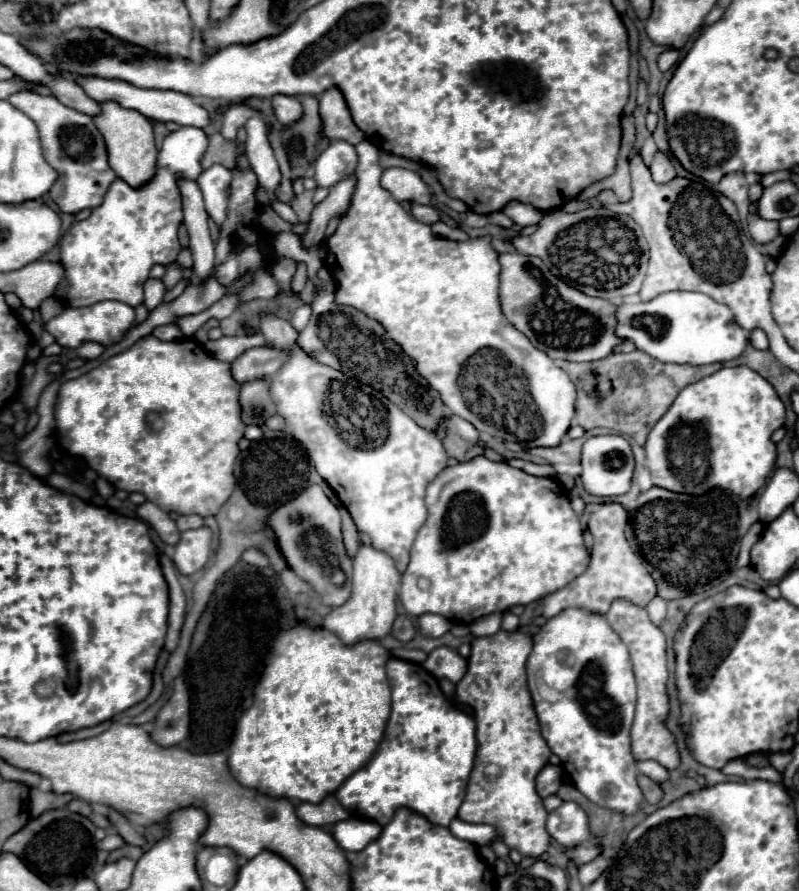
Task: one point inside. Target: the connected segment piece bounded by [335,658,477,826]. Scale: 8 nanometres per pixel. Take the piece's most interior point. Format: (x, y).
(423, 763)

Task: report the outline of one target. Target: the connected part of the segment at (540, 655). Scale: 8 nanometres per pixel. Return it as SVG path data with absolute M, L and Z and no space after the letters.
M565 608L549 618L533 636L527 682L541 736L551 752L559 756L575 788L599 806L635 814L643 800L631 754L631 726L637 702L635 674L629 648L609 626L605 614Z

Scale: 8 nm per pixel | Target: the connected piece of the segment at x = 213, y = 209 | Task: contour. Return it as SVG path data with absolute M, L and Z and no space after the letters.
M213 166L197 178L199 188L203 192L205 210L217 228L225 224L229 218L229 190L233 182L233 174L223 166Z

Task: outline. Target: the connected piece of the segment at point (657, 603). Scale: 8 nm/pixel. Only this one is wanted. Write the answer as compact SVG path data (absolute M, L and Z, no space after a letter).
M655 596L647 604L647 612L649 612L649 618L653 620L653 624L661 624L665 618L665 612L667 612L667 602L661 596Z

